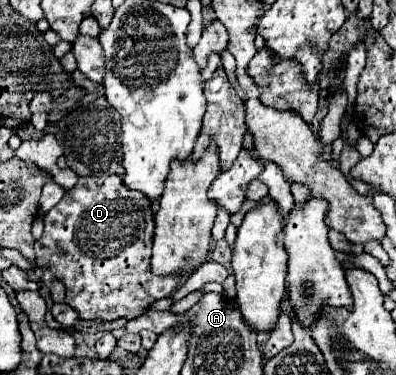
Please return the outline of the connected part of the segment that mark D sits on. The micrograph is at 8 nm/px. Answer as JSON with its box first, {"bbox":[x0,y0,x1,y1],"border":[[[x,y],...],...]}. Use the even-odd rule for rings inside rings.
{"bbox":[35,175,179,321],"border":[[[107,175],[107,177],[81,177],[77,181],[77,185],[69,191],[65,191],[63,199],[43,217],[43,223],[45,223],[45,231],[43,231],[43,237],[35,243],[35,253],[37,253],[37,265],[39,267],[49,267],[51,273],[67,287],[67,295],[65,295],[65,303],[69,307],[73,307],[77,313],[79,313],[79,319],[85,319],[85,321],[115,321],[119,317],[123,319],[135,319],[139,317],[141,313],[145,313],[155,301],[163,299],[163,297],[169,297],[177,287],[179,287],[179,277],[157,277],[151,273],[149,269],[149,261],[151,261],[151,239],[153,239],[153,227],[155,227],[155,221],[153,221],[153,211],[151,211],[151,205],[149,201],[145,201],[145,197],[141,197],[141,193],[137,191],[131,191],[131,189],[125,189],[123,181],[119,175]]]}

